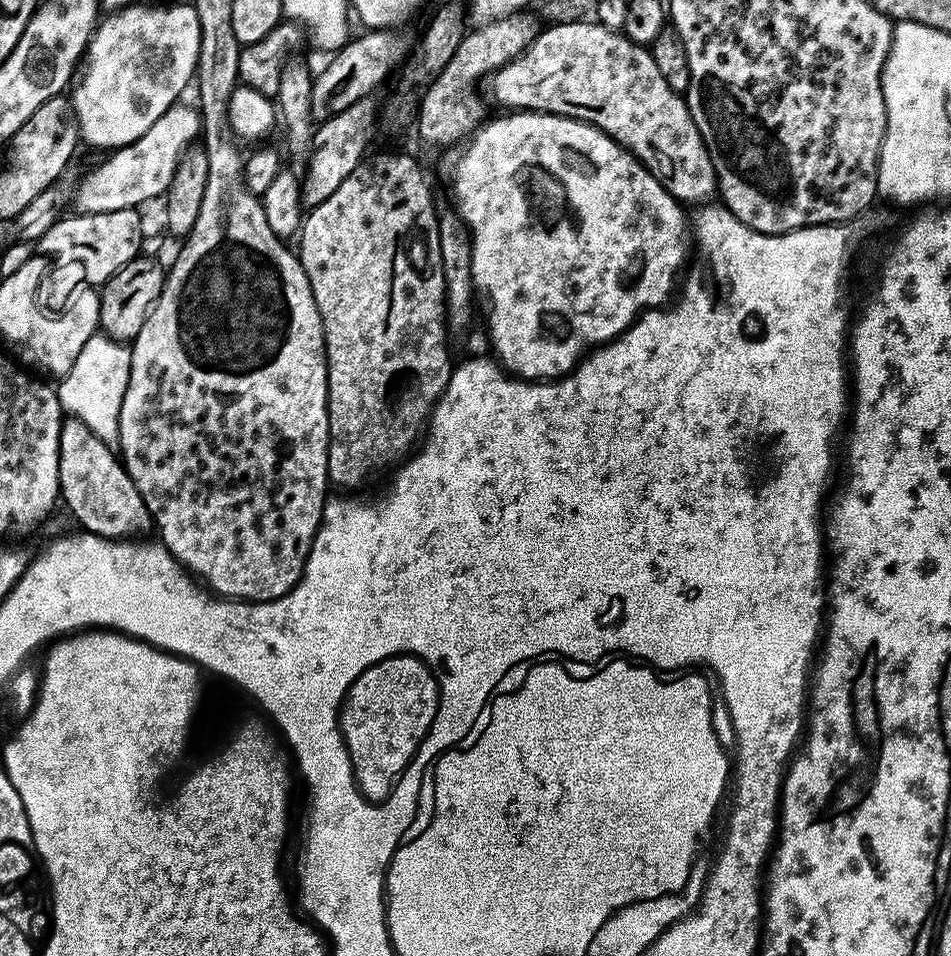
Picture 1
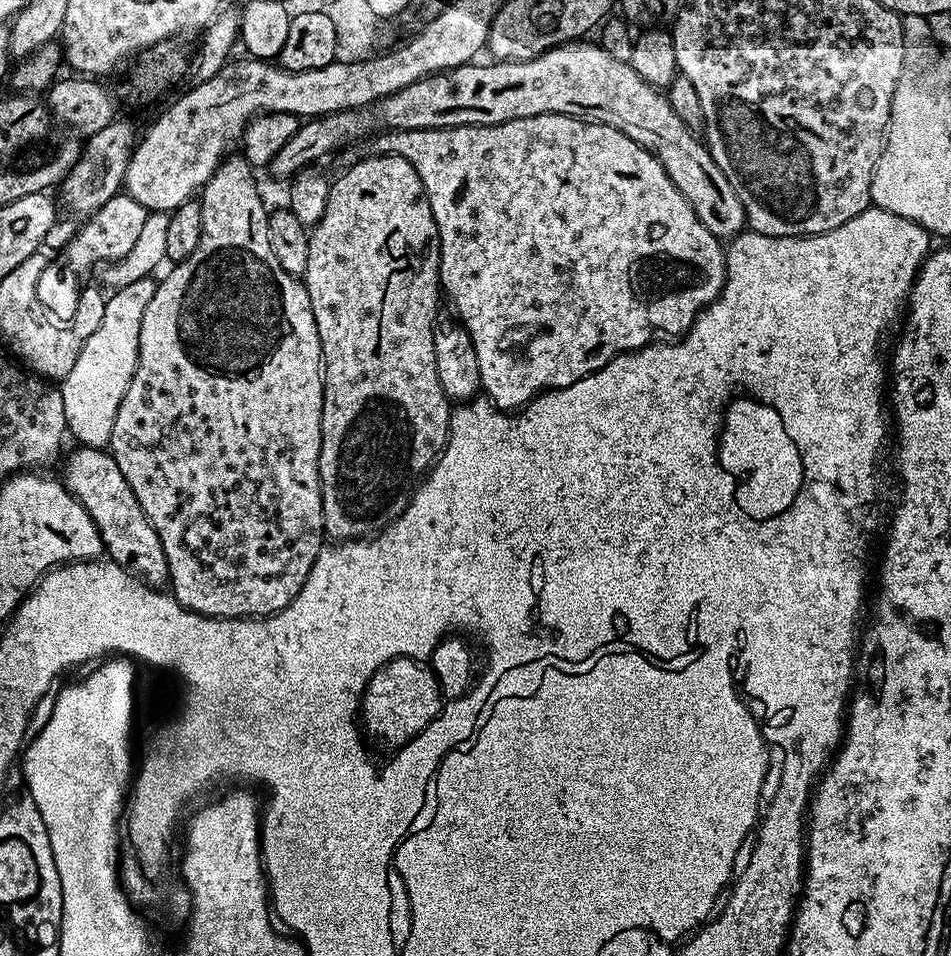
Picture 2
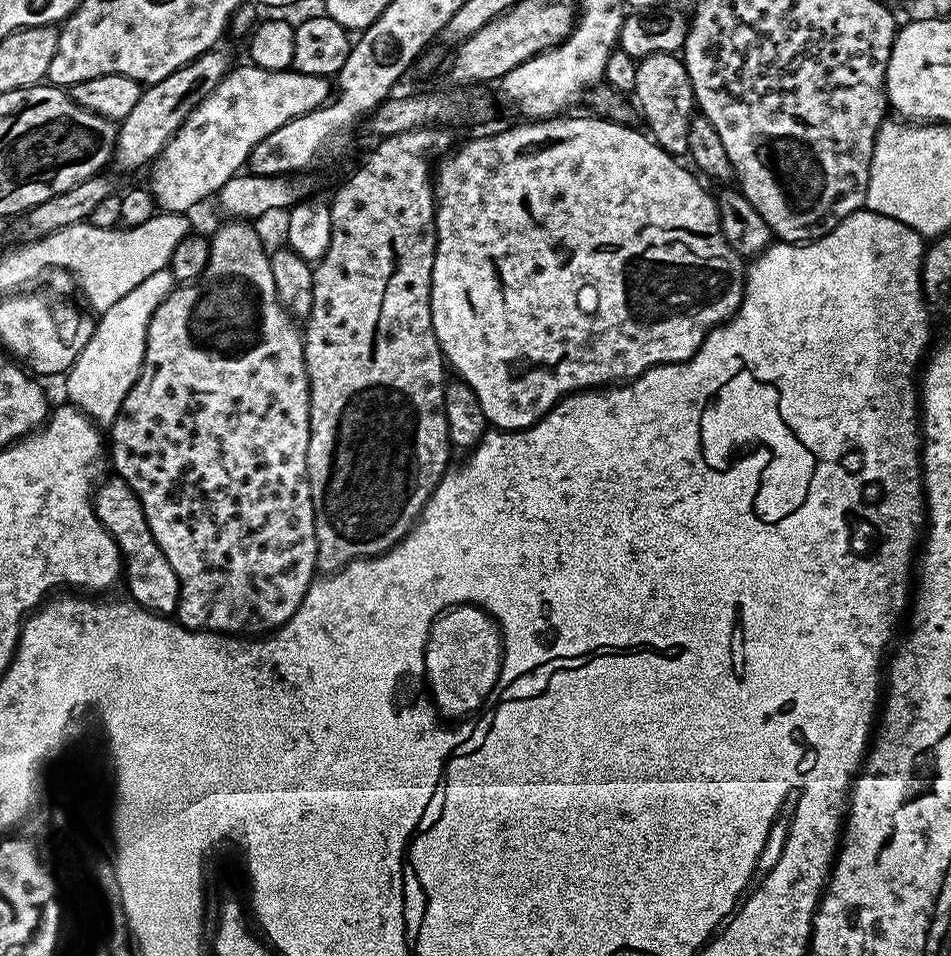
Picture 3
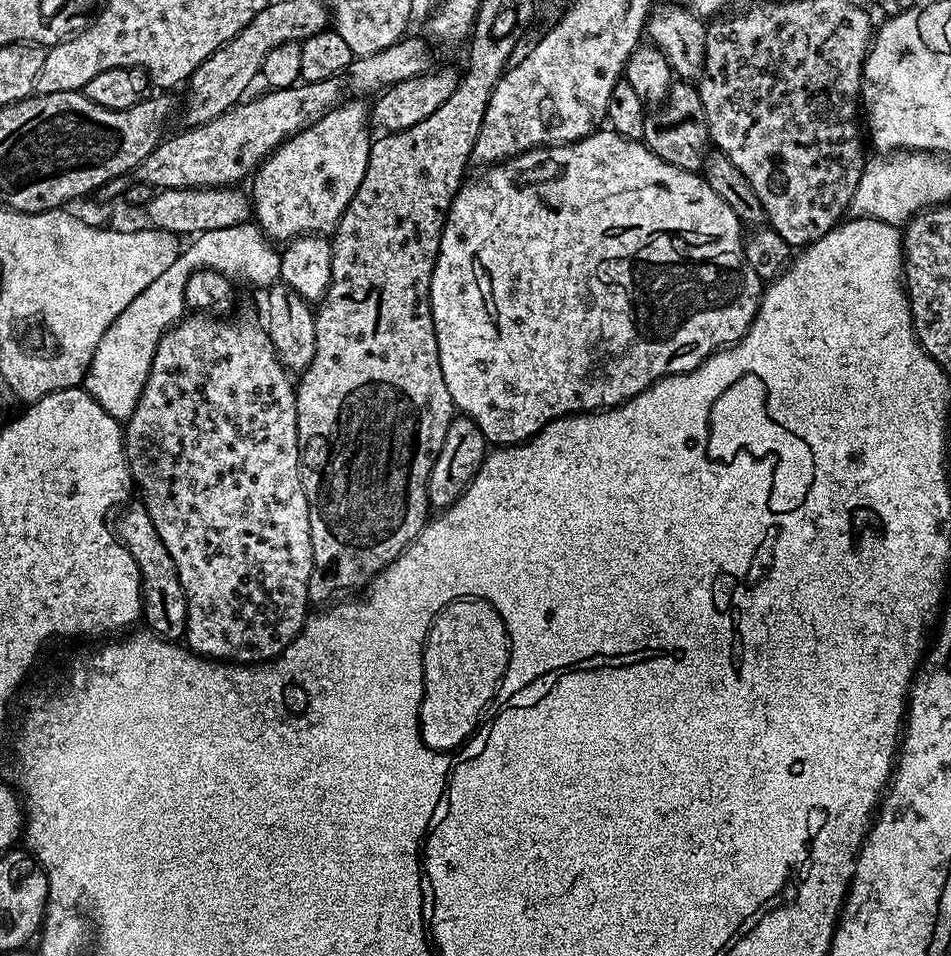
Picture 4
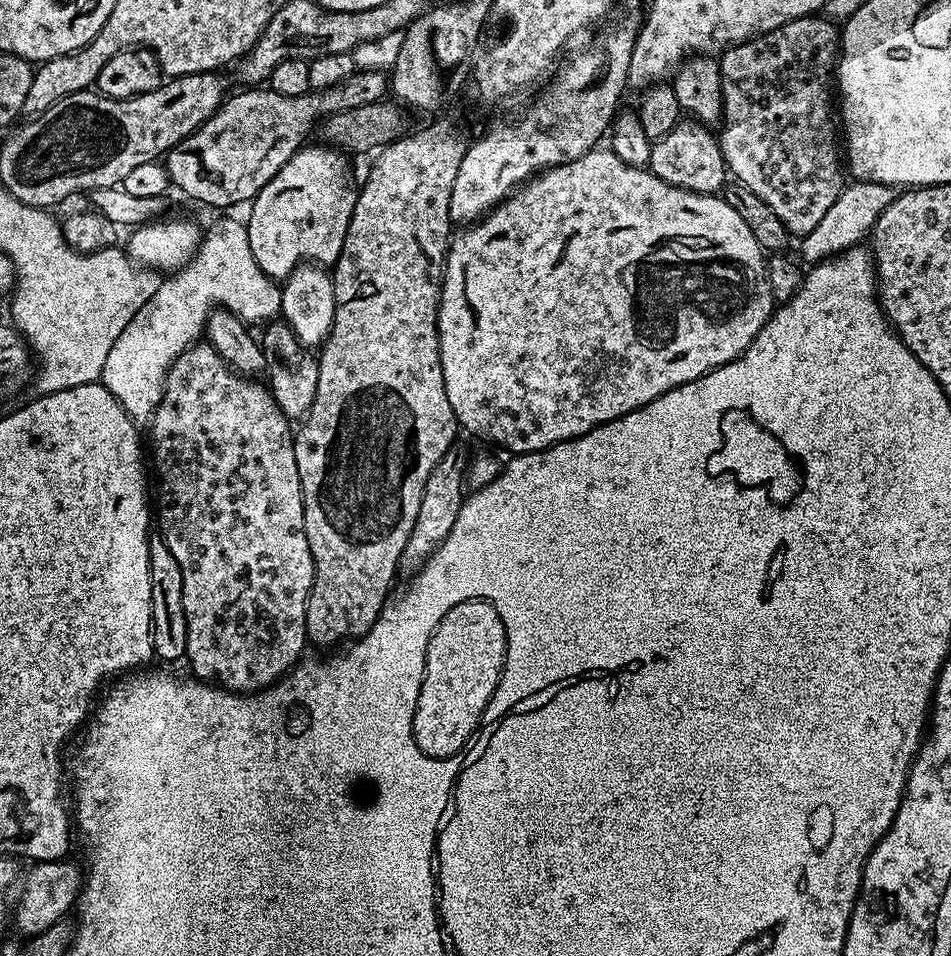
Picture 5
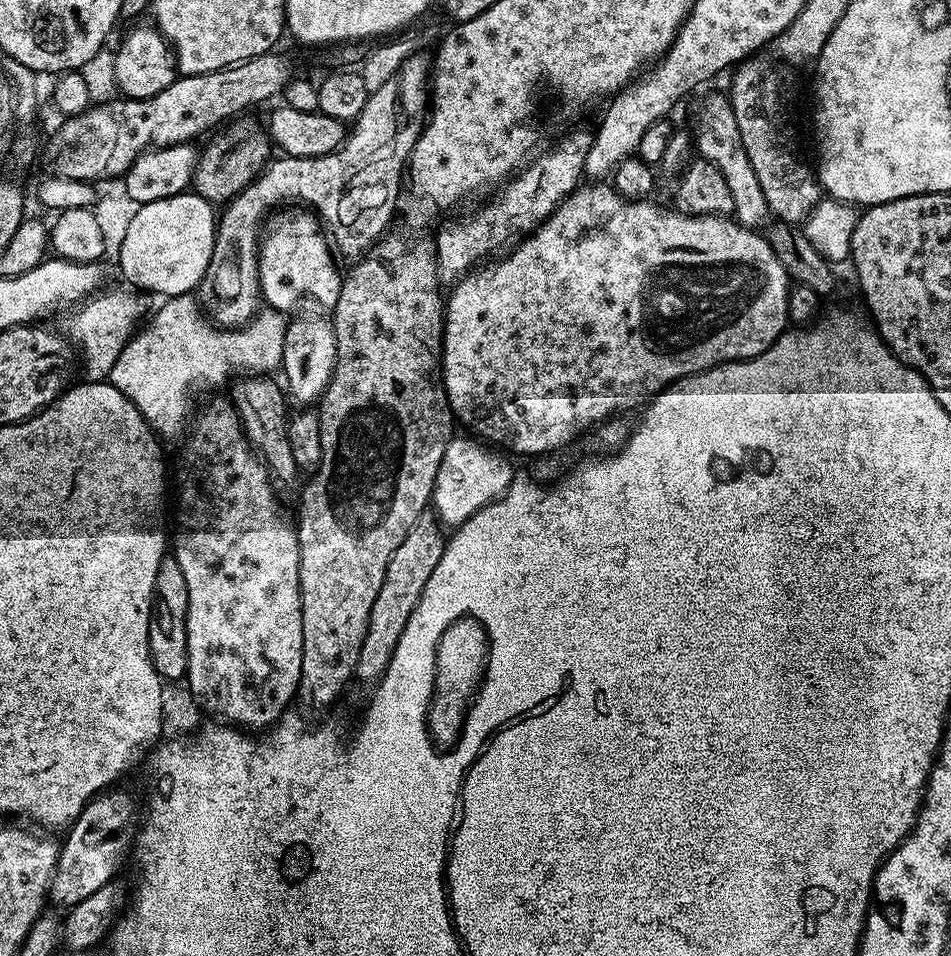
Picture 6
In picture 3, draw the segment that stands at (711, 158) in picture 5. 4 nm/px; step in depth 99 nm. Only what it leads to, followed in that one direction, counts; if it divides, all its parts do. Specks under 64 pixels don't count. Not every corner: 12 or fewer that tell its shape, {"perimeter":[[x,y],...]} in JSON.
{"perimeter":[[683,59],[638,60],[634,98],[659,148],[688,150],[696,95]]}

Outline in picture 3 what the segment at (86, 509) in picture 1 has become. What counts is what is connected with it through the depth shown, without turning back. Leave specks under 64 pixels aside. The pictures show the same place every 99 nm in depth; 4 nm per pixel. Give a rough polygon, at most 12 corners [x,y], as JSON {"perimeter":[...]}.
{"perimeter":[[120,477],[93,495],[119,546],[129,597],[173,615],[180,583]]}

